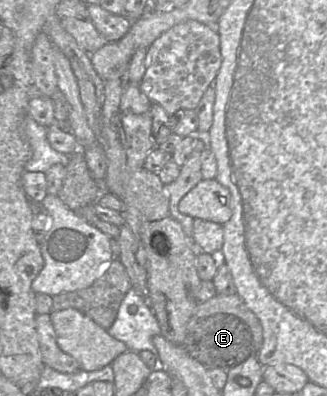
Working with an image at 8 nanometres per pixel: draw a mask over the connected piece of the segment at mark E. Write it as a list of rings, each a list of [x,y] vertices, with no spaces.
[[[215,314],[190,320],[182,347],[187,353],[208,368],[222,368],[226,371],[258,355],[250,330],[244,321],[232,314]]]

